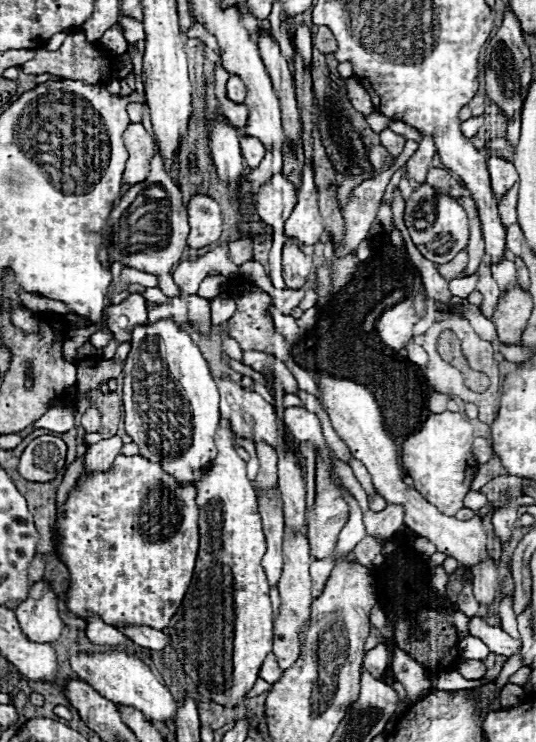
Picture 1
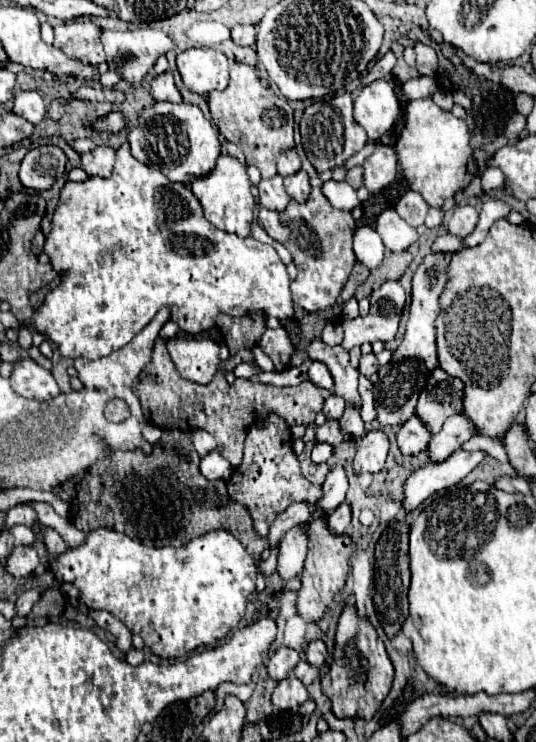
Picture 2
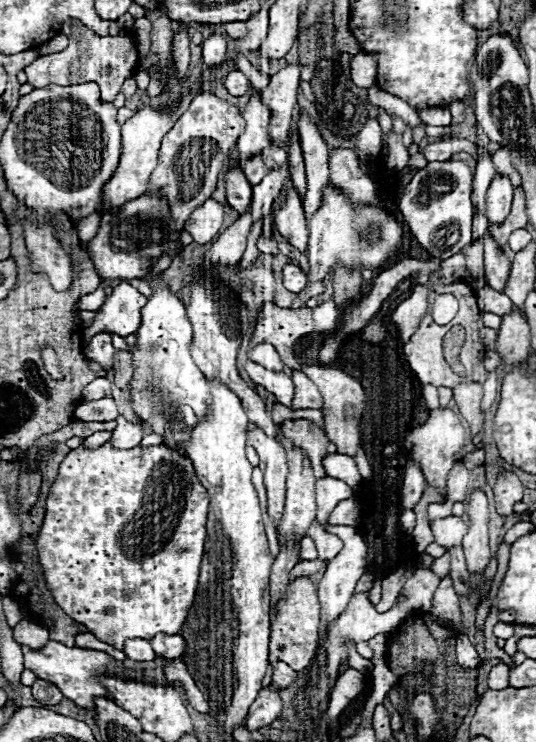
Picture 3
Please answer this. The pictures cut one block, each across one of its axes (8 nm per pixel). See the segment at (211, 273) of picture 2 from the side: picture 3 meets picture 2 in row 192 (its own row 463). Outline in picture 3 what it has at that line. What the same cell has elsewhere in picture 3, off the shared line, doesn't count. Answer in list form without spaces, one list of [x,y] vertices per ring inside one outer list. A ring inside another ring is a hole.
[[[110,442],[98,446],[98,448],[84,448],[78,446],[68,452],[64,462],[60,464],[58,478],[52,484],[52,490],[46,498],[46,514],[38,532],[36,548],[38,548],[38,562],[42,566],[42,574],[46,580],[48,590],[52,592],[56,604],[76,622],[84,624],[98,640],[114,646],[116,650],[124,650],[124,642],[132,638],[144,638],[150,640],[156,634],[174,636],[180,634],[182,626],[186,624],[188,612],[192,608],[196,588],[198,588],[198,576],[200,576],[200,562],[204,554],[204,538],[206,538],[206,520],[210,512],[210,496],[208,490],[200,484],[196,470],[192,466],[192,460],[182,456],[178,450],[172,450],[164,444],[160,446],[134,446],[130,450],[114,448]]]

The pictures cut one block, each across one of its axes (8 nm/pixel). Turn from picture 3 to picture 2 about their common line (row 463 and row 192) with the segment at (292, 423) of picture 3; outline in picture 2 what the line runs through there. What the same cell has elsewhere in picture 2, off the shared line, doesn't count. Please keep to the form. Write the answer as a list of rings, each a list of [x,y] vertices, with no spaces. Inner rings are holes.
[[[312,188],[312,194],[306,202],[300,204],[292,200],[286,212],[270,212],[266,208],[260,208],[258,222],[268,232],[268,236],[282,242],[294,258],[298,276],[290,286],[292,300],[300,304],[306,312],[318,312],[330,308],[340,296],[340,290],[344,288],[356,264],[356,256],[352,250],[352,236],[356,222],[352,214],[334,208],[320,188]]]

